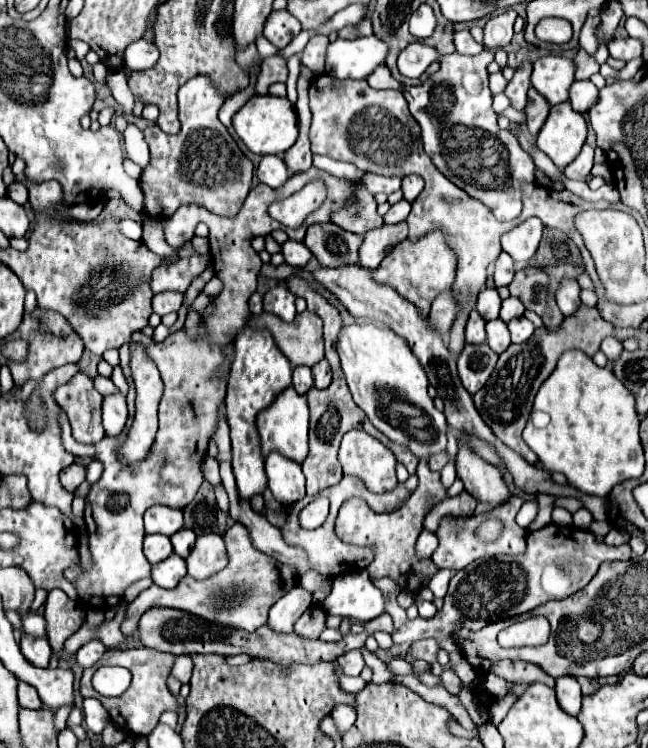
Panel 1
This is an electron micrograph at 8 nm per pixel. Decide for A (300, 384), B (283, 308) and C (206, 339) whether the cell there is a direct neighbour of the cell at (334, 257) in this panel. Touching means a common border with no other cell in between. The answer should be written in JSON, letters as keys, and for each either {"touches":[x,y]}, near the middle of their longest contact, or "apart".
{"A":"apart","B":"apart","C":{"touches":[313,224]}}

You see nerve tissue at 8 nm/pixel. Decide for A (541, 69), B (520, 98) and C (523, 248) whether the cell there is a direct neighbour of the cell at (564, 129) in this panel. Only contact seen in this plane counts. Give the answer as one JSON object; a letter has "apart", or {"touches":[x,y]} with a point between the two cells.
{"A":{"touches":[560,103]},"B":"apart","C":"apart"}

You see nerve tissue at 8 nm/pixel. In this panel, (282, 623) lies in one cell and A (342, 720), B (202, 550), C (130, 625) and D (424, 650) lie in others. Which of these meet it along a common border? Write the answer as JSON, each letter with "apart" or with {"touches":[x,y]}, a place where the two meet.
{"A":"apart","B":"apart","C":{"touches":[277,600]},"D":"apart"}

